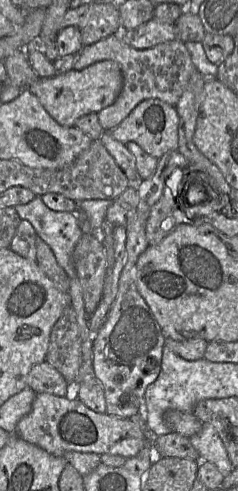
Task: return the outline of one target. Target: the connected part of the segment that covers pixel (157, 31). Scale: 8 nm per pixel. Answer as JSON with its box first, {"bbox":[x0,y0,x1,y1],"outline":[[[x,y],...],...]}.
{"bbox":[122,18,176,49],"outline":[[[151,18],[135,29],[123,30],[122,38],[135,49],[148,49],[176,39],[176,26]]]}

